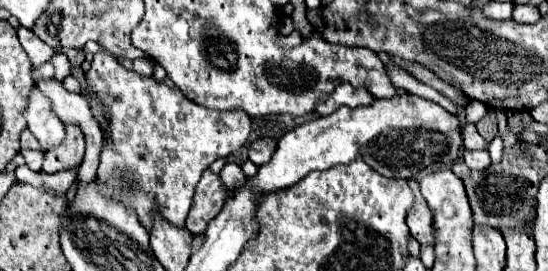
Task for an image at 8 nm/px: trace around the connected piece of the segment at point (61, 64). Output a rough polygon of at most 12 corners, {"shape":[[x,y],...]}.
{"shape":[[55,54],[49,60],[55,68],[55,78],[63,80],[71,74],[69,58]]}

